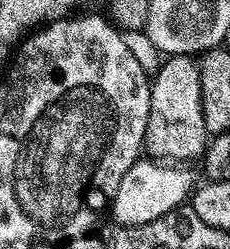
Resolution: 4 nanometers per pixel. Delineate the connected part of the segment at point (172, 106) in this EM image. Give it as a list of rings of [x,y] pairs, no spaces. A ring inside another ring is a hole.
[[[168,56],[151,81],[151,114],[143,136],[145,153],[151,159],[182,159],[187,163],[206,154],[209,134],[201,101],[201,75],[194,56]]]

